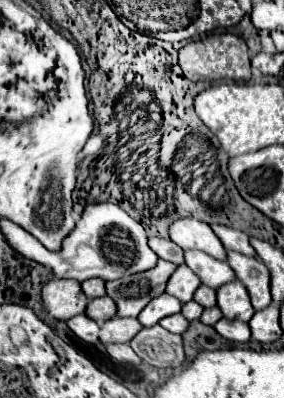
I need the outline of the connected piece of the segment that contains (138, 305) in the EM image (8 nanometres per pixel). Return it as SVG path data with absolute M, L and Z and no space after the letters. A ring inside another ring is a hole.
M160 260L152 270L106 282L106 294L116 302L118 316L136 318L152 298L164 292L174 268L172 262Z

